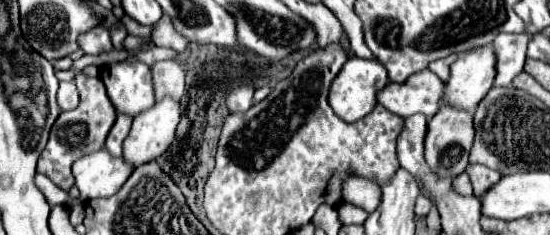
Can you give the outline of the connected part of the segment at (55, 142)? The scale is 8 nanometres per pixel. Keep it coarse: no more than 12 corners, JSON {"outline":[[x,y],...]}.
{"outline":[[78,72],[80,104],[62,112],[38,160],[62,190],[74,160],[100,150],[116,110],[98,76]]}

